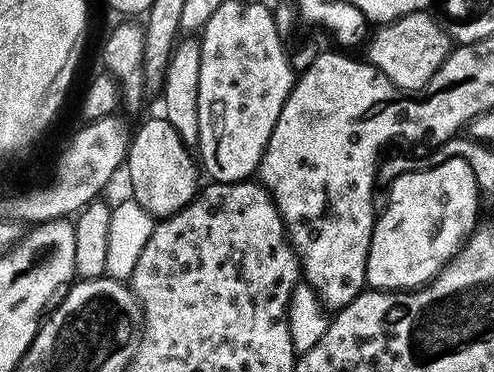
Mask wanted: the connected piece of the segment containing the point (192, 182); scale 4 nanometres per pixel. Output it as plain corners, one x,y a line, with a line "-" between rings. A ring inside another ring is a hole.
148,119
140,128
135,128
128,144
126,170
128,169
128,179
132,182
131,194
152,216
174,215
196,198
198,163
193,152
191,155
188,151
191,151
189,144
185,143
168,119

